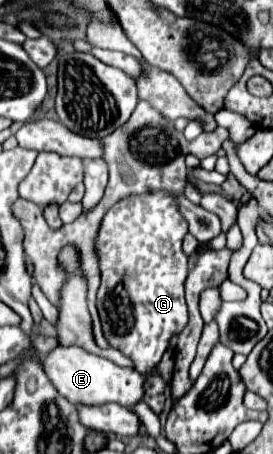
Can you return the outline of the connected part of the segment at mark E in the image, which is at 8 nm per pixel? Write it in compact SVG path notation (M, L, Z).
M62 345L44 355L44 371L58 389L58 393L68 401L72 401L74 405L118 403L124 407L134 407L144 399L144 383L148 381L148 375L144 373L140 375L136 373L136 369L120 367L110 359L92 355L80 347L62 347Z

